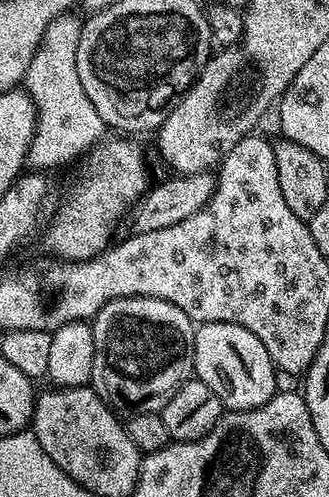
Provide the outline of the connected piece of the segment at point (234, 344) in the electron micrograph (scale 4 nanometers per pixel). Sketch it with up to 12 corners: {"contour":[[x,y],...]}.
{"contour":[[239,324],[193,331],[193,372],[226,411],[278,393],[267,348]]}

